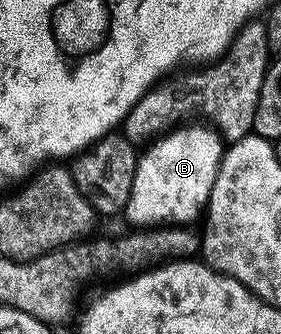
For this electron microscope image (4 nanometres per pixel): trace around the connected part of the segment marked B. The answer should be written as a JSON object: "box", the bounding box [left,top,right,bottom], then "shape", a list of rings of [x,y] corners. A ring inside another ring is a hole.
{"box":[126,127,226,225],"shape":[[[173,127],[167,134],[149,143],[137,159],[134,186],[126,209],[126,216],[136,223],[133,225],[188,224],[199,212],[201,215],[205,211],[226,144],[215,127],[180,127]]]}

